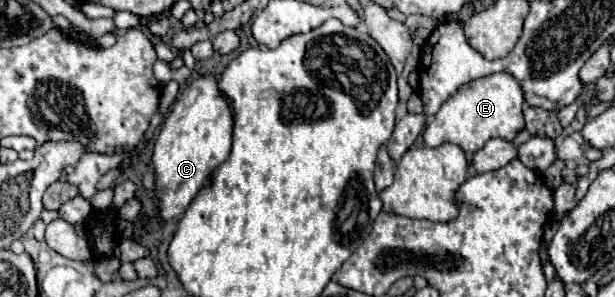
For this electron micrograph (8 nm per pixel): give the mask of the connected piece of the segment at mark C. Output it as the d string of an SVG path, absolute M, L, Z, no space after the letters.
M213 75L201 77L183 87L161 127L161 133L155 139L151 157L159 223L167 223L177 215L183 215L183 211L191 205L191 199L195 199L199 187L207 183L211 171L215 171L215 167L219 167L219 163L223 163L231 153L231 131L233 113Z

